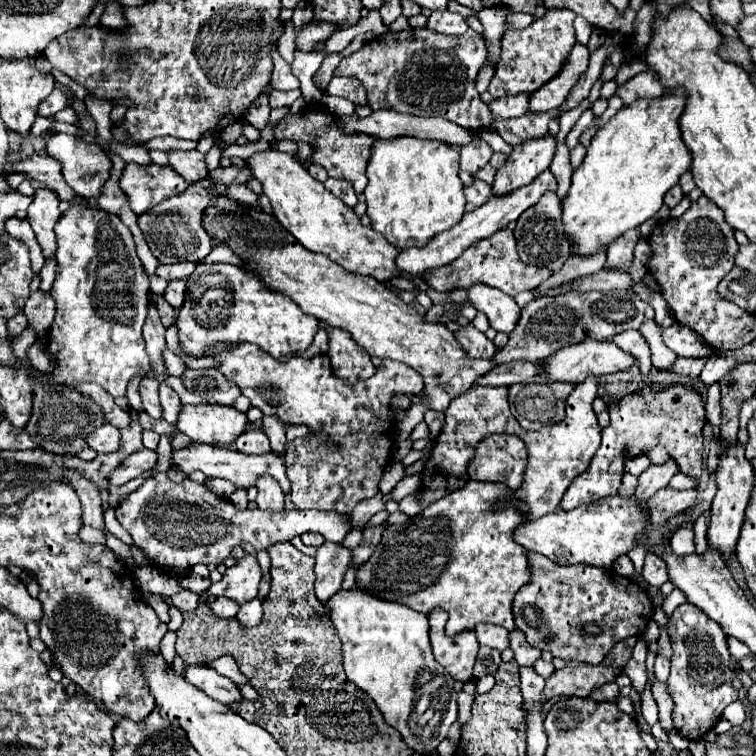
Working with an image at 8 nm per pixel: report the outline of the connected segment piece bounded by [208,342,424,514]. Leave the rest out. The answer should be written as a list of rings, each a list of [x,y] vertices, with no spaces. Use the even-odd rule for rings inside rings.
[[[248,342],[234,344],[232,348],[224,344],[216,344],[214,354],[208,354],[216,360],[216,368],[232,382],[236,382],[246,398],[250,398],[252,406],[260,408],[266,416],[278,416],[286,424],[304,424],[310,428],[312,438],[304,440],[304,446],[290,446],[286,450],[288,458],[288,478],[292,482],[290,502],[300,510],[336,510],[342,514],[350,514],[354,506],[366,498],[372,498],[378,492],[378,482],[382,472],[392,458],[392,448],[396,442],[396,424],[390,418],[390,398],[396,392],[416,392],[420,394],[424,388],[422,376],[416,370],[408,370],[402,362],[382,360],[376,376],[368,378],[358,386],[352,386],[332,374],[330,358],[326,354],[318,354],[314,358],[292,356],[288,362],[278,362],[272,356],[264,354],[258,346]]]

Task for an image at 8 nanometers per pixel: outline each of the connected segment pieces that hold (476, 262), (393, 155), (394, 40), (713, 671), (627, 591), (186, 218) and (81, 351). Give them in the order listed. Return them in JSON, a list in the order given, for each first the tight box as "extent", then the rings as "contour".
[{"extent":[424,230,552,296],"contour":[[[498,230],[496,234],[492,234],[490,238],[484,238],[480,242],[476,242],[474,246],[470,246],[468,250],[464,250],[464,254],[460,258],[456,258],[452,264],[436,268],[428,274],[424,274],[424,280],[436,288],[438,292],[446,292],[450,288],[468,288],[472,282],[484,282],[488,286],[496,286],[498,290],[504,290],[508,296],[516,296],[518,292],[524,290],[532,290],[536,288],[540,282],[544,282],[552,272],[548,268],[538,268],[538,266],[528,266],[520,260],[518,252],[516,252],[516,240],[512,230]]]},{"extent":[364,136,466,250],"contour":[[[398,136],[390,140],[376,138],[376,142],[372,144],[368,166],[366,166],[368,186],[364,190],[366,204],[368,204],[366,214],[372,220],[372,228],[380,232],[398,250],[410,248],[410,246],[424,246],[438,232],[452,228],[456,222],[460,222],[464,214],[464,204],[466,204],[464,184],[458,172],[460,172],[460,152],[454,150],[448,142],[422,140],[414,136]]]},{"extent":[334,28,560,146],"contour":[[[410,28],[402,32],[386,32],[366,42],[358,52],[342,58],[334,76],[358,78],[366,92],[370,108],[392,108],[400,114],[434,116],[440,114],[446,120],[470,128],[492,128],[508,144],[516,146],[528,138],[538,138],[548,132],[548,122],[560,112],[532,112],[530,110],[516,118],[496,118],[488,104],[480,100],[474,80],[486,60],[484,38],[476,30],[466,30],[462,36],[438,34],[430,28]]]},{"extent":[668,604,738,740],"contour":[[[682,604],[674,610],[668,630],[674,648],[668,678],[668,694],[674,702],[674,728],[684,738],[698,740],[720,720],[722,710],[738,698],[738,692],[732,688],[732,660],[726,646],[726,634],[692,604]]]},{"extent":[512,552,652,664],"contour":[[[530,552],[532,580],[518,590],[512,602],[516,628],[526,634],[530,646],[550,652],[562,660],[576,660],[586,664],[600,664],[612,646],[628,636],[638,636],[646,630],[652,618],[652,600],[648,592],[630,578],[614,574],[612,570],[596,570],[594,566],[560,566],[544,554]]]},{"extent":[138,166,252,264],"contour":[[[234,166],[228,168],[216,168],[212,170],[206,178],[202,178],[200,182],[190,184],[182,194],[172,196],[162,200],[162,210],[148,210],[144,214],[138,216],[138,226],[152,250],[152,254],[158,258],[160,264],[176,264],[176,262],[198,262],[204,256],[210,254],[212,250],[212,240],[208,238],[208,234],[204,232],[204,228],[200,226],[200,218],[204,208],[210,204],[212,198],[212,188],[218,184],[244,184],[252,178],[252,174],[248,174],[248,168],[244,170],[236,170]]]},{"extent":[48,198,150,398],"contour":[[[80,198],[82,204],[72,202],[70,208],[62,214],[62,218],[56,224],[56,238],[58,238],[58,250],[56,250],[56,260],[58,260],[58,274],[52,286],[52,296],[56,298],[56,316],[54,322],[50,326],[50,342],[48,342],[48,352],[56,358],[56,368],[52,372],[52,378],[60,384],[72,384],[72,382],[94,382],[100,384],[108,394],[120,398],[126,394],[126,386],[134,376],[146,376],[150,370],[150,362],[148,362],[148,354],[144,350],[144,338],[142,338],[142,326],[146,322],[146,314],[148,314],[148,276],[144,274],[144,268],[140,266],[140,260],[136,256],[136,248],[134,248],[134,236],[128,230],[128,226],[122,222],[122,218],[118,214],[94,208],[90,204],[84,204],[86,200]]]}]

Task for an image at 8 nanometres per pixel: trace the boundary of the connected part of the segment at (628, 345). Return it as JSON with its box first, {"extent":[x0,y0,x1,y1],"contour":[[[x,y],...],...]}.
{"extent":[614,330,652,374],"contour":[[[626,330],[622,334],[618,334],[614,338],[614,344],[628,352],[630,356],[634,356],[638,360],[638,366],[642,370],[642,374],[648,374],[652,368],[652,354],[650,354],[650,346],[646,342],[646,338],[638,332],[638,330]]]}

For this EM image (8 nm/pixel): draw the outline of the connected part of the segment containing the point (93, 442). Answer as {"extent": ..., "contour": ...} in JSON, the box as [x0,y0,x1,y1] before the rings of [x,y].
{"extent":[86,424,120,454],"contour":[[[102,424],[96,432],[92,432],[86,438],[88,446],[92,450],[96,450],[98,454],[108,454],[108,452],[116,452],[120,448],[120,430],[114,428],[112,424]]]}

